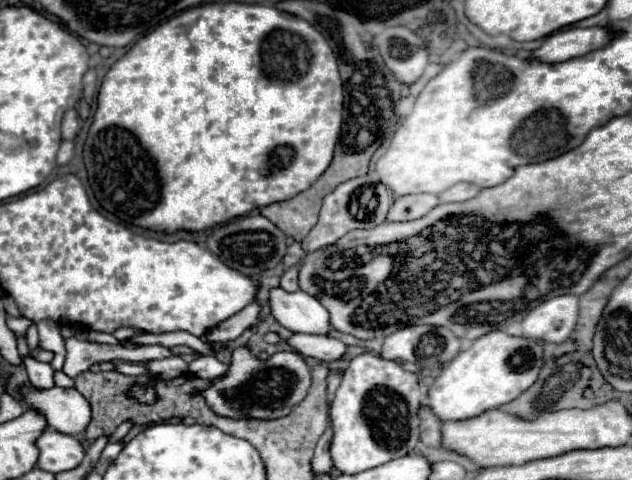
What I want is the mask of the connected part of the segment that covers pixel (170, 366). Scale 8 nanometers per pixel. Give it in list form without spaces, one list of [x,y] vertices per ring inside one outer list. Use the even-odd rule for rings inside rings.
[[[170,356],[164,360],[152,360],[146,364],[146,368],[150,370],[150,376],[172,380],[186,372],[186,362],[180,356]]]

